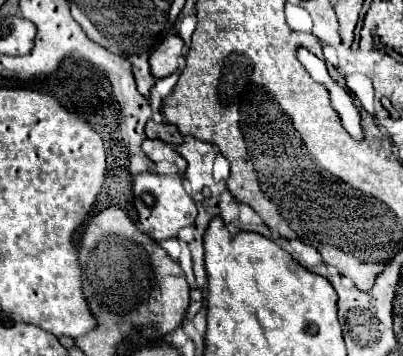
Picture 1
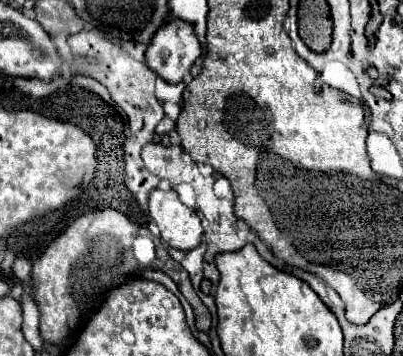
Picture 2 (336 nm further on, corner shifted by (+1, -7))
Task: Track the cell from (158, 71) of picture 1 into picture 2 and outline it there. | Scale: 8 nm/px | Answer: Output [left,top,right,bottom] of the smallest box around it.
[145,17,201,83]

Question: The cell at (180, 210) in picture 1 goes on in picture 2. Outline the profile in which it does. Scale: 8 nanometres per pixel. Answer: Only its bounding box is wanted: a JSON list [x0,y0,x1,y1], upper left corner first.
[149,189,203,251]

